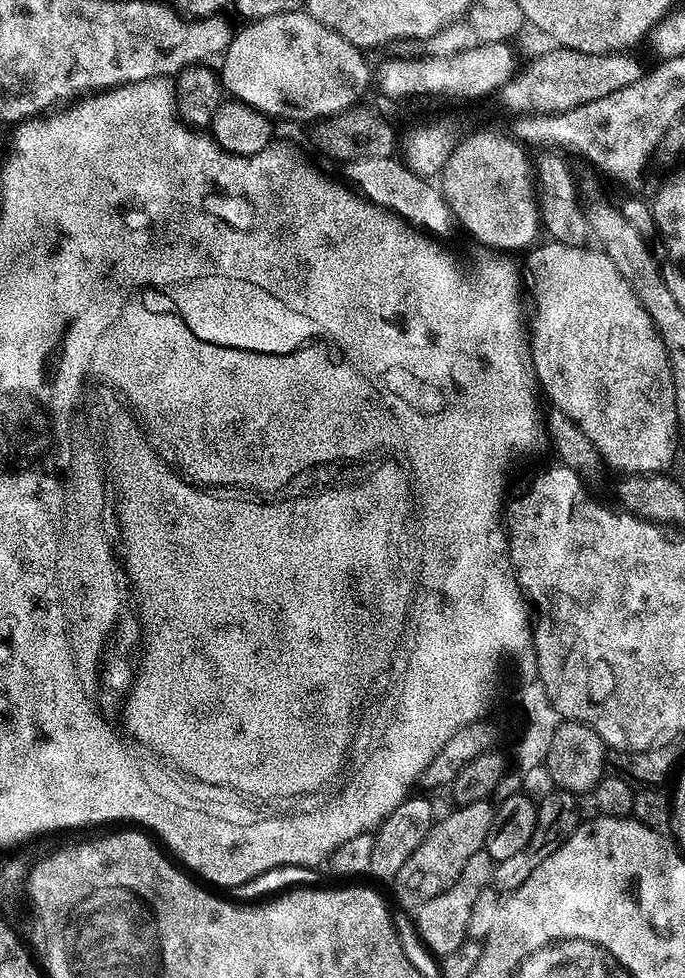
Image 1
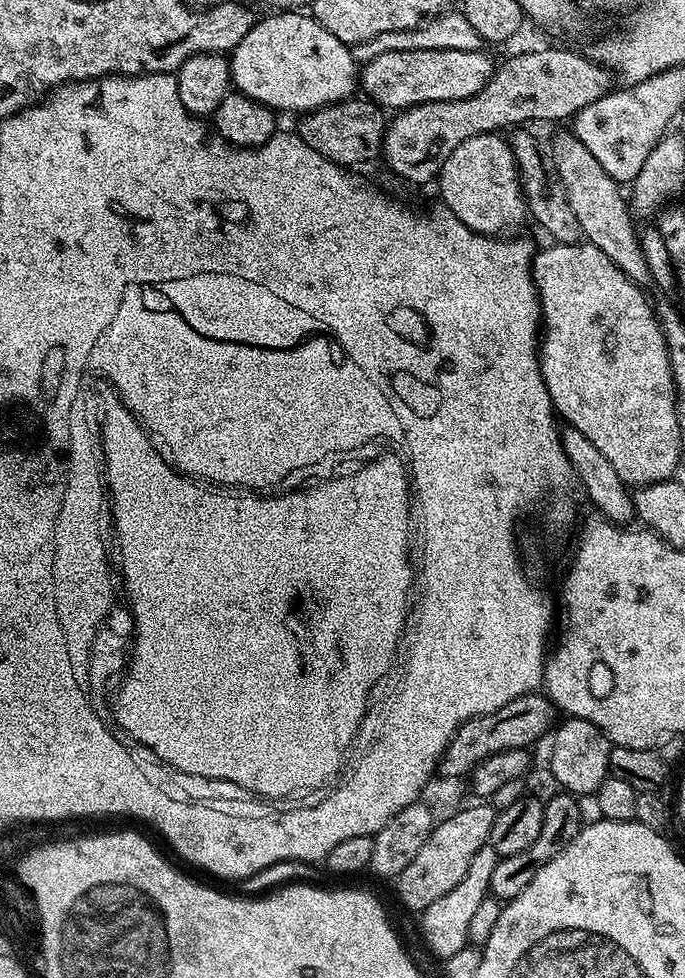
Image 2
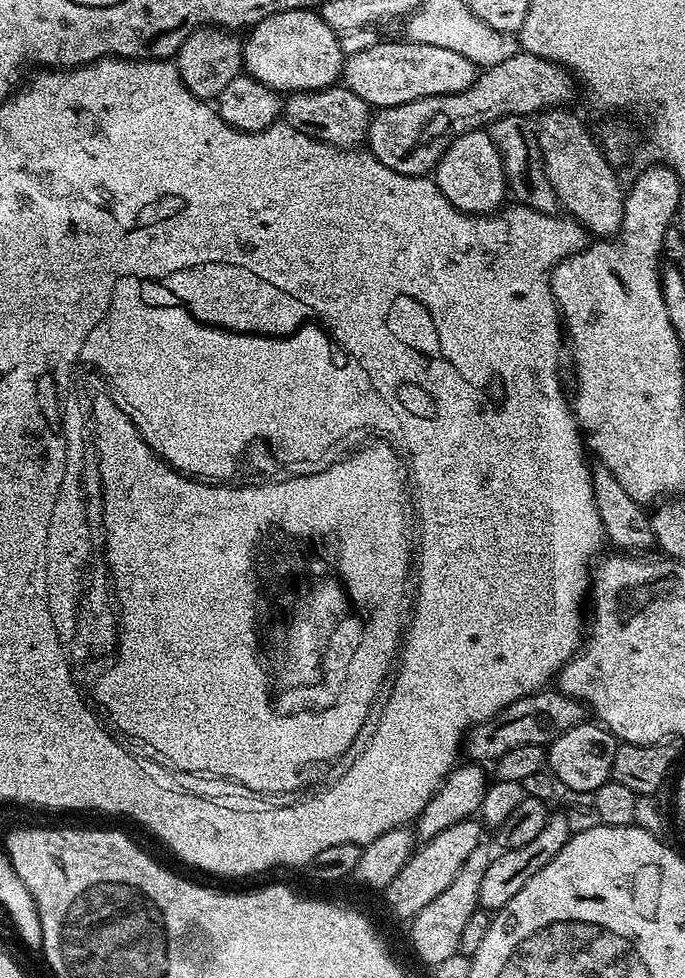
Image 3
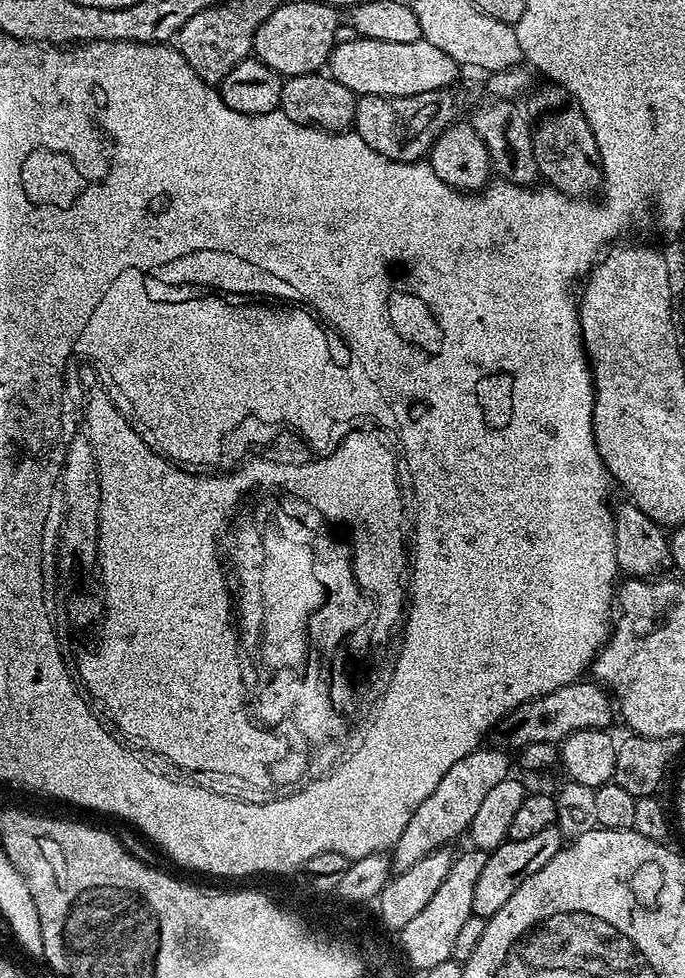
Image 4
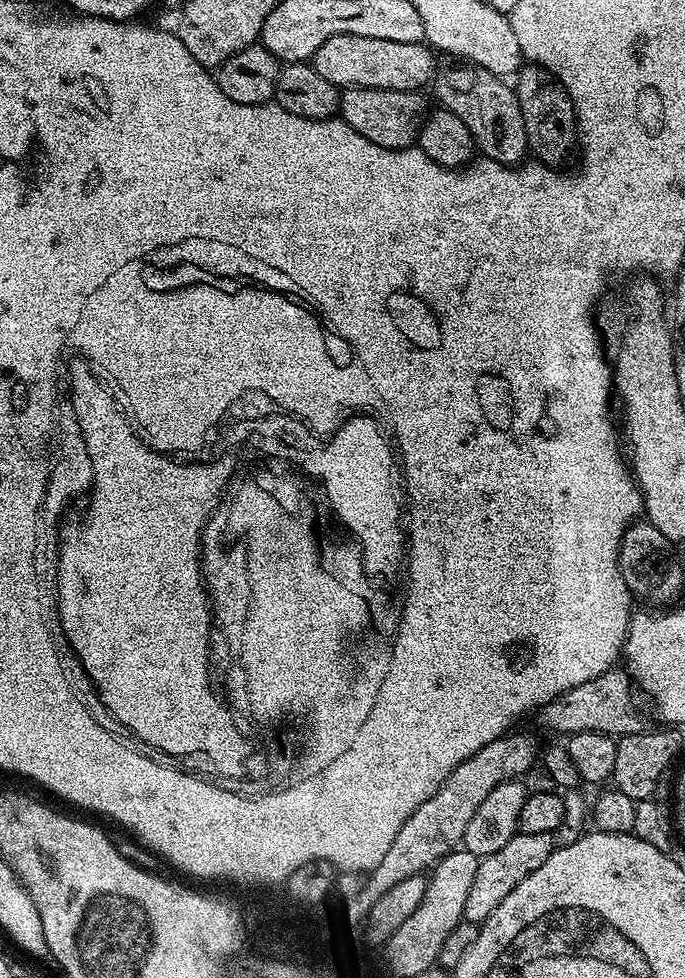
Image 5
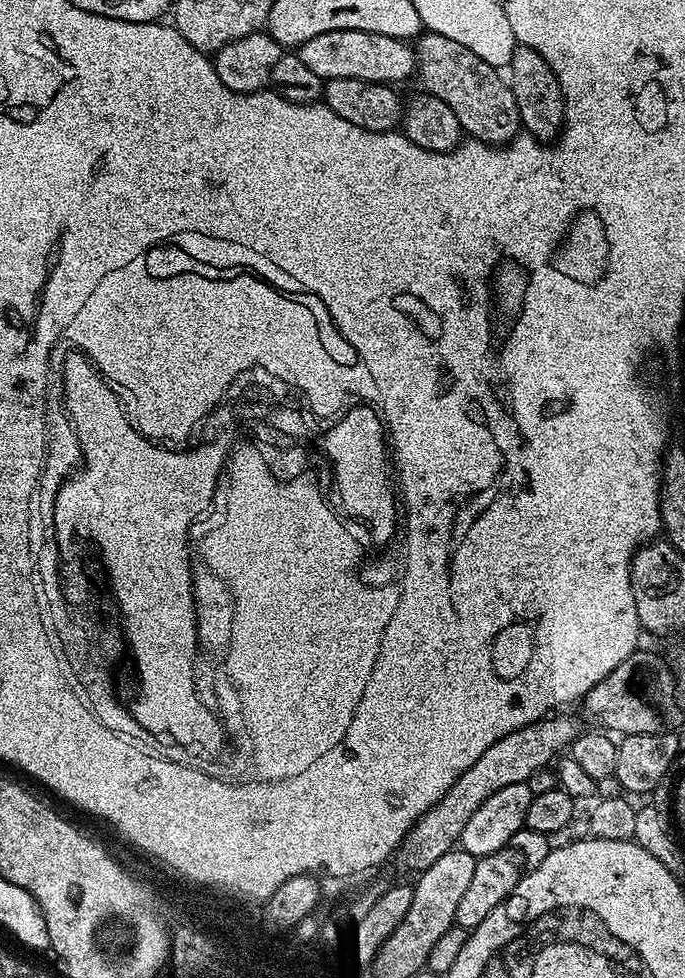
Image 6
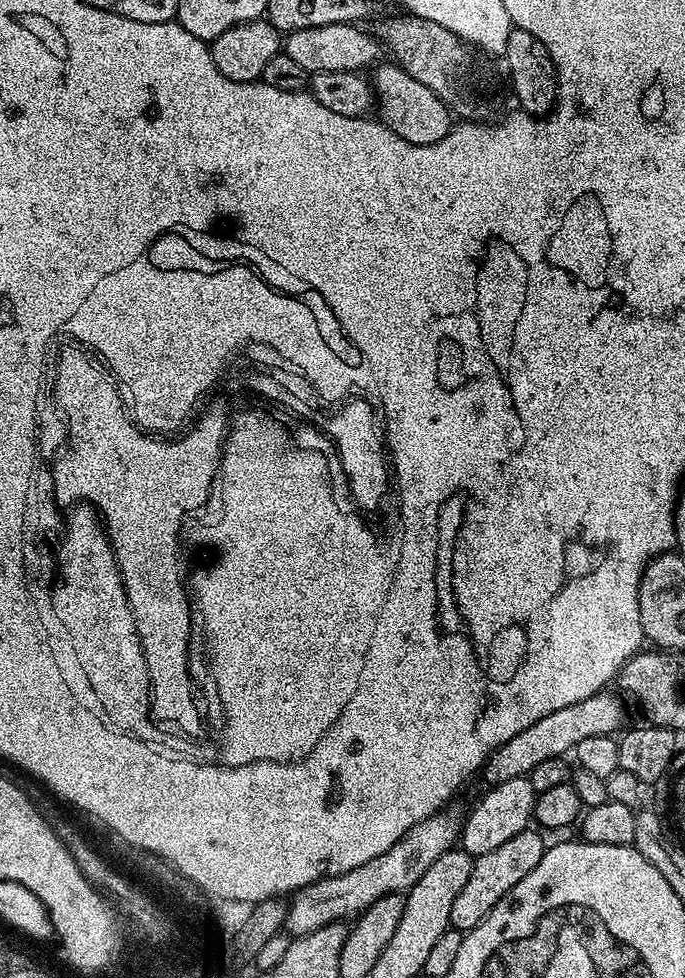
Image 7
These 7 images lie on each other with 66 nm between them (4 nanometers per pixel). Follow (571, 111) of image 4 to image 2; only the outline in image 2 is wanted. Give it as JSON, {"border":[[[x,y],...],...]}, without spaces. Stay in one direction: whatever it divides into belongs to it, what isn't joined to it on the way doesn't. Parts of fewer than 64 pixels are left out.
{"border":[[[572,130],[560,132],[553,138],[550,164],[554,169],[555,179],[556,176],[560,179],[559,187],[564,188],[568,195],[583,239],[602,250],[602,254],[606,254],[606,258],[618,265],[633,282],[641,286],[647,285],[651,281],[651,272],[640,246],[638,228],[632,225],[633,213],[630,211],[629,201],[625,193],[624,196],[620,193],[621,185],[602,168],[601,163],[590,154]]]}

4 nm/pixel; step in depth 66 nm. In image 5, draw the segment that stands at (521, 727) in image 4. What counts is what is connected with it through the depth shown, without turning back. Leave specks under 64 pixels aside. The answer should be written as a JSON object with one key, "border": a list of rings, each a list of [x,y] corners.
{"border":[[[613,666],[598,678],[590,678],[590,682],[582,682],[582,686],[574,686],[574,690],[566,690],[549,704],[544,704],[536,719],[546,731],[561,732],[564,738],[579,732],[601,732],[613,738],[638,734],[645,731],[646,724],[636,709],[635,695],[632,677],[627,671]]]}

